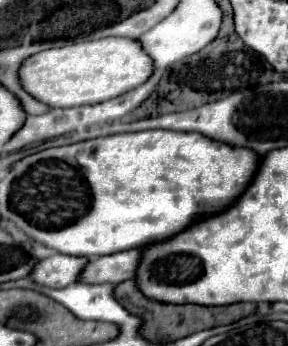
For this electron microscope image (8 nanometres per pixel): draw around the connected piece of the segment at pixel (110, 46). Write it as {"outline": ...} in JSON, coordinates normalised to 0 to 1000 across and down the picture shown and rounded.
{"outline":[[[347,110],[153,145],[146,156],[104,162],[69,197],[83,260],[181,312],[368,295],[493,249],[528,214],[535,173],[507,156],[493,127],[458,110]]]}

